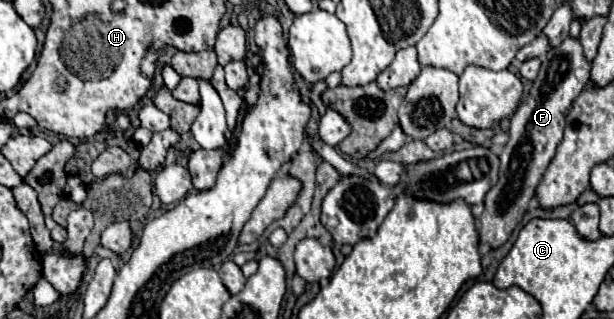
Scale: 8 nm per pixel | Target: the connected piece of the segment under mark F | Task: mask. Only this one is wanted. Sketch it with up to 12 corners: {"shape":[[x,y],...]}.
{"shape":[[580,39],[548,51],[510,119],[480,243],[522,221],[590,79]]}

